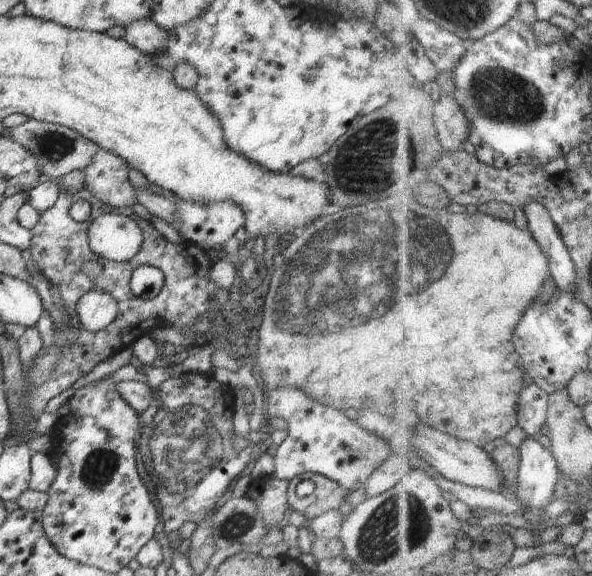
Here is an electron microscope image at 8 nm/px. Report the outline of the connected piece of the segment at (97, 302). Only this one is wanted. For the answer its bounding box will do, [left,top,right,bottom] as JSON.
[77,290,119,332]

